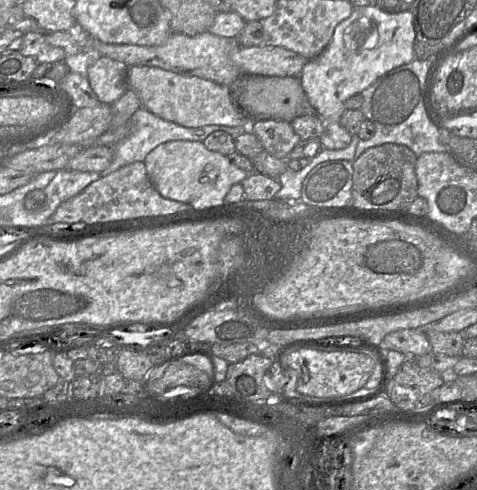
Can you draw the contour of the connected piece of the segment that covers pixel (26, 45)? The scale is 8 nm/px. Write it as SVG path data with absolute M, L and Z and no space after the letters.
M26 17L23 23L9 26L20 28L24 33L18 51L20 54L34 58L37 63L64 61L67 57L61 47L49 44L44 38L43 32L33 27L33 23Z

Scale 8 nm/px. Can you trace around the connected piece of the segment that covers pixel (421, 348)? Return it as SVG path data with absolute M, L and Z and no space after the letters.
M403 329L387 334L381 344L385 351L394 350L406 357L420 357L431 352L431 345L422 330Z

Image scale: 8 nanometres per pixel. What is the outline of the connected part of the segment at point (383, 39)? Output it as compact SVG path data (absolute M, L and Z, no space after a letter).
M376 5L354 8L351 15L336 26L328 46L315 58L308 60L299 74L301 86L316 114L325 123L339 122L346 111L344 103L347 99L364 91L387 72L415 59L414 39L413 15L409 10L388 13Z

